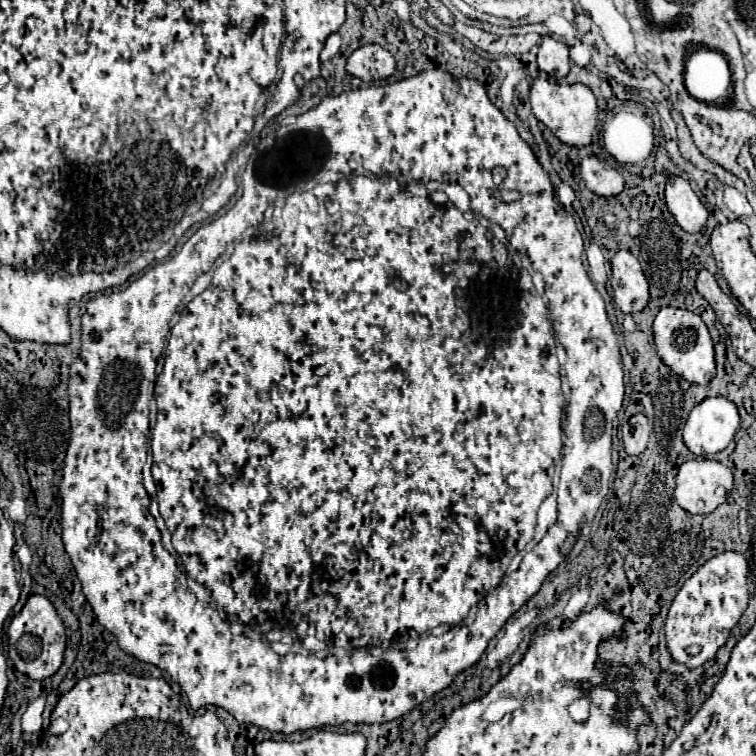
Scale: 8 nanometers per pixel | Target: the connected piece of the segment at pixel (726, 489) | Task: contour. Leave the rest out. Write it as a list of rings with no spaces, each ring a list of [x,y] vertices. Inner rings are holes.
[[[714,459],[682,463],[676,475],[674,499],[688,513],[712,513],[732,491],[732,471]]]

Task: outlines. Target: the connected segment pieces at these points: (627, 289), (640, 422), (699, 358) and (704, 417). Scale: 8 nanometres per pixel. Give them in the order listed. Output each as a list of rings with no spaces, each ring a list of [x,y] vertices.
[[[618,251],[612,257],[612,291],[622,313],[638,313],[648,305],[648,281],[630,251]]]
[[[638,413],[632,415],[624,425],[622,425],[622,443],[628,455],[640,455],[646,449],[648,437],[652,433],[650,421]]]
[[[664,307],[664,309],[660,309],[660,313],[654,319],[652,333],[654,333],[654,345],[656,345],[658,357],[676,375],[680,375],[688,383],[696,383],[696,385],[708,385],[710,383],[710,379],[716,375],[714,347],[712,347],[708,327],[704,325],[704,321],[698,315],[690,313],[688,309]]]
[[[706,397],[696,405],[684,425],[686,447],[700,457],[722,451],[740,427],[738,407],[726,397]]]

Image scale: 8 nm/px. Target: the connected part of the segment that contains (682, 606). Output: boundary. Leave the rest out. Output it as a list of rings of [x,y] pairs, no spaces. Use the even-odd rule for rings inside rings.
[[[726,551],[708,559],[678,591],[666,617],[666,647],[676,663],[688,669],[704,665],[728,641],[740,615],[748,605],[748,563],[740,553]],[[698,645],[700,653],[690,655],[688,647]]]

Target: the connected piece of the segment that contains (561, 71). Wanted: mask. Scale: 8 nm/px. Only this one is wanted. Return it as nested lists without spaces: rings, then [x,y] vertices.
[[[544,37],[538,51],[538,67],[554,79],[564,79],[570,71],[568,45],[552,37]]]

